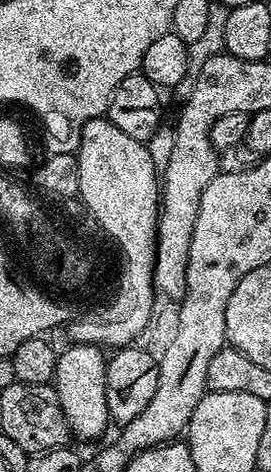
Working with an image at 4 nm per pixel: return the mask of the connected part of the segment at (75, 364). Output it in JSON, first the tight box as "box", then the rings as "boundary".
{"box":[51,343,110,439],"boundary":[[[74,343],[68,344],[66,351],[62,350],[57,357],[55,365],[55,377],[51,386],[57,391],[59,405],[69,422],[70,432],[81,439],[97,439],[105,431],[105,426],[110,426],[109,410],[107,409],[107,385],[105,384],[105,365],[107,355],[102,348],[94,343]]]}

